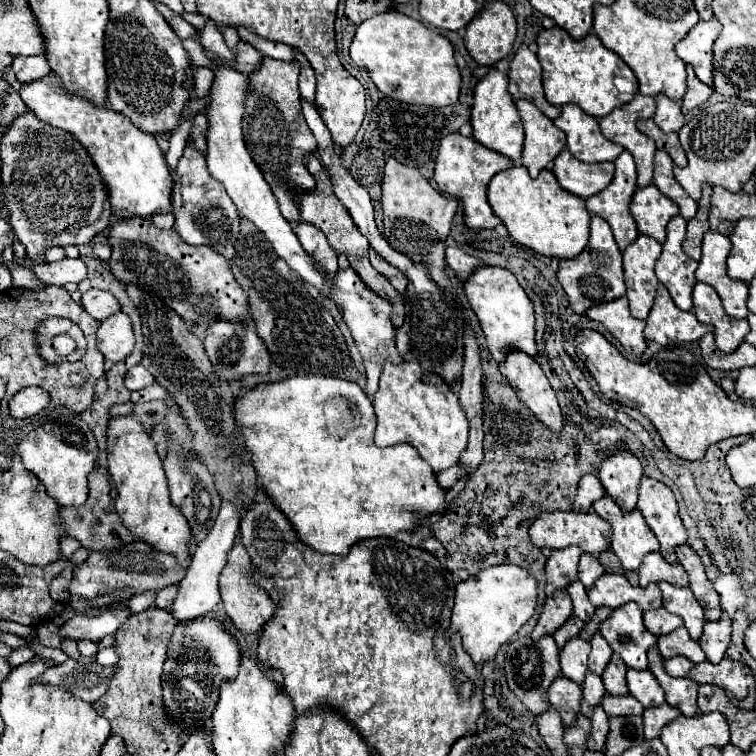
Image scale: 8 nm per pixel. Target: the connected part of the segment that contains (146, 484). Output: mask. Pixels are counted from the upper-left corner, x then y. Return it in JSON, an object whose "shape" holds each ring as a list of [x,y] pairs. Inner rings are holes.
{"shape":[[[133,416],[111,418],[109,432],[107,432],[107,454],[109,454],[107,456],[109,474],[115,488],[119,490],[119,496],[115,500],[115,510],[121,522],[125,524],[125,528],[133,536],[157,548],[159,552],[175,556],[179,564],[191,562],[193,536],[189,530],[189,522],[181,514],[181,510],[171,504],[167,476],[163,472],[161,458],[155,452],[155,444]]]}

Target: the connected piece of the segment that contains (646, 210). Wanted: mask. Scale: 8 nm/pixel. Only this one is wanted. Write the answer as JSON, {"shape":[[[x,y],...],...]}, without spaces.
{"shape":[[[655,184],[639,188],[631,202],[631,214],[641,234],[655,238],[659,244],[665,242],[667,222],[679,214],[677,204],[663,196]]]}

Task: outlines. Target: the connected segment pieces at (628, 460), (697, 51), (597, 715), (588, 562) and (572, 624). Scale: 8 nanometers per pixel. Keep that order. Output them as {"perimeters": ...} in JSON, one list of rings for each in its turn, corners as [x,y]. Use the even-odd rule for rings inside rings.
{"perimeters":[[[[621,450],[617,456],[611,456],[609,460],[605,460],[605,464],[601,464],[599,470],[599,480],[605,486],[607,494],[625,512],[631,512],[637,506],[641,478],[641,462],[629,450]]],[[[713,16],[709,22],[699,20],[689,34],[675,46],[677,56],[691,64],[697,78],[713,86],[713,42],[721,34],[721,22]]],[[[597,706],[591,722],[593,722],[593,732],[591,732],[587,746],[589,746],[589,750],[603,752],[605,744],[607,744],[607,734],[609,734],[609,716],[605,714],[605,710],[601,706]]],[[[583,554],[581,562],[579,562],[579,580],[583,582],[583,586],[589,590],[601,576],[605,574],[605,570],[601,568],[599,560],[591,554]]],[[[571,616],[571,618],[569,618],[569,620],[567,620],[567,622],[553,634],[557,646],[563,648],[563,644],[567,644],[571,638],[579,636],[579,632],[583,630],[583,626],[585,626],[585,624],[581,624],[581,620],[577,620],[575,616]]]]}

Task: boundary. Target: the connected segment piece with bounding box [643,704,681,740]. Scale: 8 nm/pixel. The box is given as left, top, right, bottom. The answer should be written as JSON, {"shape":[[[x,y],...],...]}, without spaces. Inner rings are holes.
{"shape":[[[663,704],[663,706],[657,706],[657,708],[647,708],[643,712],[643,722],[645,722],[645,738],[647,740],[653,740],[659,736],[661,728],[667,726],[671,720],[675,720],[681,712],[677,712],[677,708],[669,706],[669,704]]]}

